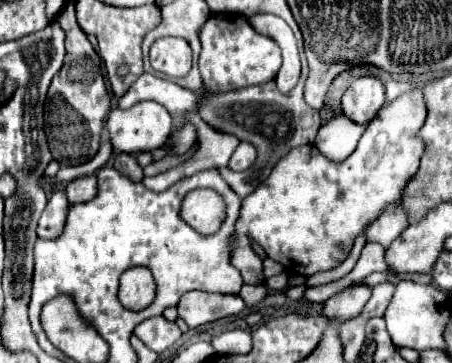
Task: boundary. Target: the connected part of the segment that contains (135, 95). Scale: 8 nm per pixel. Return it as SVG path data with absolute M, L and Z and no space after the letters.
M147 72L139 76L139 80L119 100L119 108L125 110L143 100L159 102L169 110L169 114L175 118L173 134L185 124L185 114L199 108L199 96L195 92Z

